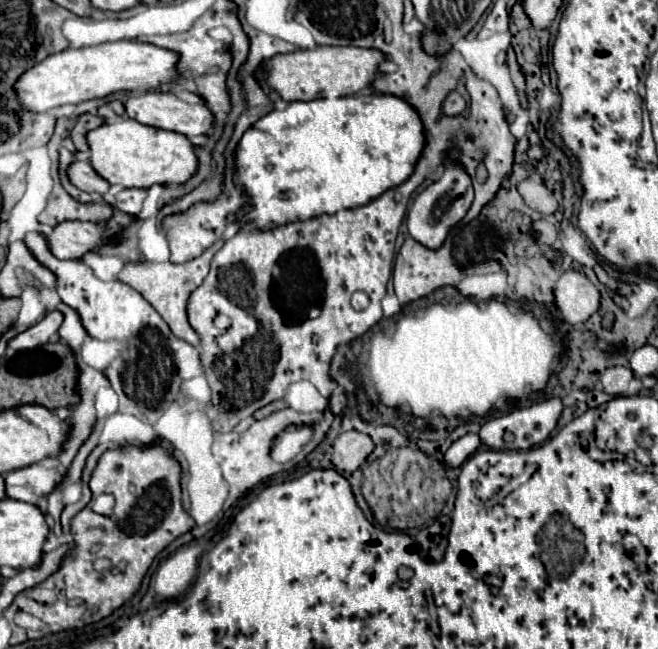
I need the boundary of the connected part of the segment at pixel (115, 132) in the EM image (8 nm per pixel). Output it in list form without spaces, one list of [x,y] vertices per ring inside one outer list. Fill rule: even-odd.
[[[135,119],[105,123],[87,135],[93,169],[111,185],[149,189],[151,185],[169,185],[189,181],[197,167],[195,145],[175,131],[141,125]]]

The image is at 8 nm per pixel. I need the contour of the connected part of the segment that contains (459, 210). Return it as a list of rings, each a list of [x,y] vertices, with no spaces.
[[[447,161],[443,167],[441,179],[435,181],[431,187],[427,187],[425,191],[421,191],[415,197],[415,201],[407,213],[409,235],[431,251],[439,249],[443,245],[443,241],[447,239],[449,231],[467,215],[471,203],[473,203],[473,185],[471,185],[469,175],[463,171],[463,167],[459,163]]]

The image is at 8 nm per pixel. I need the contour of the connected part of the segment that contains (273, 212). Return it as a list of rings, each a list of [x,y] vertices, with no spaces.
[[[377,93],[377,95],[351,95],[351,97],[337,97],[337,99],[313,99],[313,101],[293,101],[287,109],[273,109],[271,113],[267,113],[267,117],[261,117],[251,129],[247,129],[247,133],[243,135],[239,147],[237,147],[237,183],[241,183],[243,191],[249,195],[249,205],[243,211],[245,215],[239,215],[241,221],[253,223],[259,229],[271,229],[277,225],[285,225],[291,221],[299,221],[299,219],[311,219],[311,217],[319,217],[323,213],[333,215],[341,209],[353,209],[353,207],[361,207],[367,205],[369,201],[373,201],[375,197],[379,197],[381,193],[395,189],[397,185],[405,183],[411,173],[415,171],[415,165],[423,153],[425,147],[425,127],[423,121],[419,117],[419,113],[415,111],[413,105],[409,105],[405,99],[395,97],[395,95],[385,95],[385,93]]]

